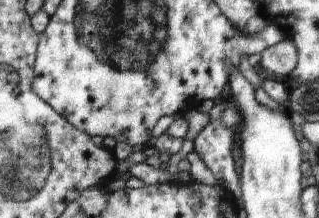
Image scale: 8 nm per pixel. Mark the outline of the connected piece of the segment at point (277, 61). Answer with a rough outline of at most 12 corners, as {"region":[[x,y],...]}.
{"region":[[285,38],[266,48],[260,64],[275,76],[288,76],[298,52]]}

